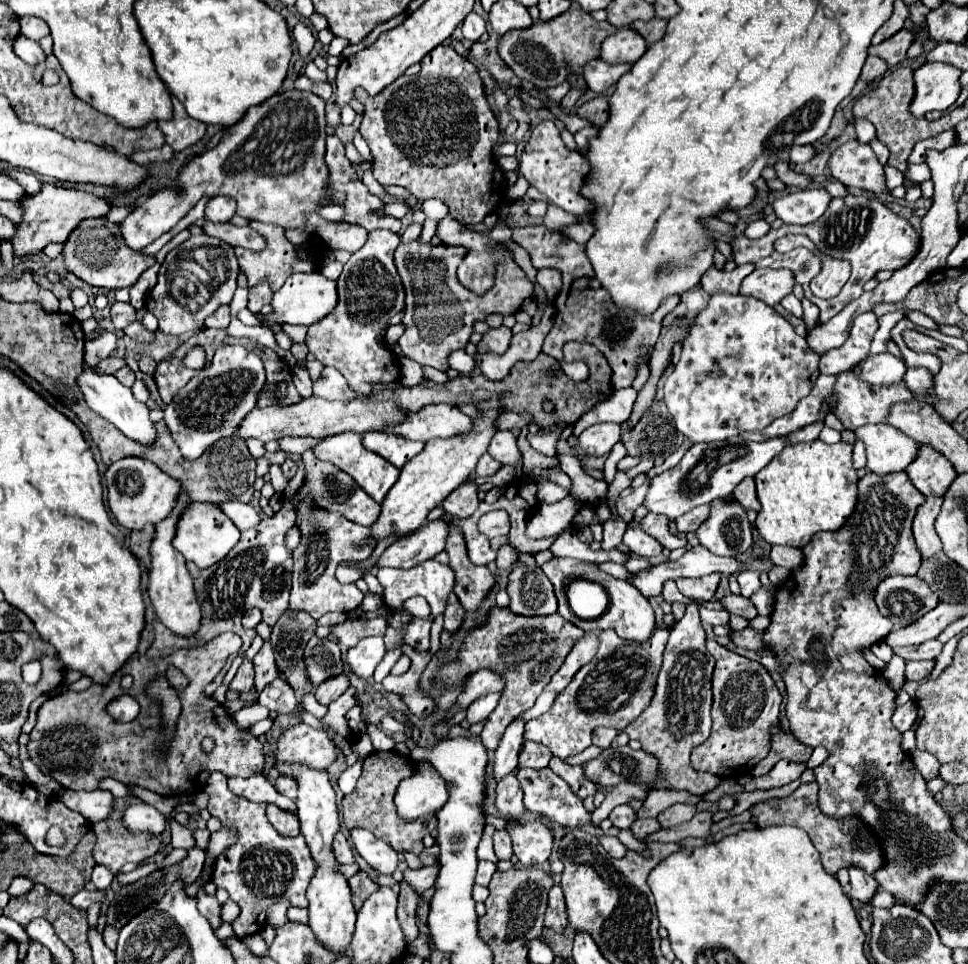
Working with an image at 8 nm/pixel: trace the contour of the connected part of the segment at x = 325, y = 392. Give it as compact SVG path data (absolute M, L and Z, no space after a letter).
M326 366L320 374L320 378L314 380L314 394L320 398L342 400L342 402L350 402L350 400L358 398L358 394L348 388L344 376L336 368L330 368L330 366Z

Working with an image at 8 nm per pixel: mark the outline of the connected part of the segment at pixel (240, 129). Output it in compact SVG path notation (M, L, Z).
M286 90L268 98L266 102L252 106L238 124L230 126L224 138L212 150L196 156L178 176L176 186L168 186L158 190L152 198L148 198L142 206L128 214L124 222L120 222L120 234L132 250L142 250L168 230L172 230L192 208L194 204L206 196L228 196L236 200L236 214L248 220L258 220L266 224L276 224L282 228L302 228L312 236L318 236L332 250L348 250L356 252L364 246L368 230L358 224L348 222L330 222L324 220L318 212L324 208L324 202L342 202L344 194L330 190L326 186L326 178L330 176L326 160L324 160L324 144L326 144L326 120L324 120L324 100L316 94L302 90Z

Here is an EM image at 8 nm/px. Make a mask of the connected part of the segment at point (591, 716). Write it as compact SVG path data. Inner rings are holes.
M656 626L646 642L622 642L614 630L604 630L596 656L574 674L570 686L558 694L554 706L542 714L542 718L526 722L524 738L548 746L554 756L568 758L590 746L592 732L598 726L616 726L624 730L654 696L668 634L668 628Z

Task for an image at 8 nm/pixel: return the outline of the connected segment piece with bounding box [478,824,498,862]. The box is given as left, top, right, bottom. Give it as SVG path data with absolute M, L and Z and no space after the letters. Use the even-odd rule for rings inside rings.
M486 824L484 832L482 832L482 840L478 844L478 858L498 862L498 858L494 856L494 850L492 850L492 824Z

